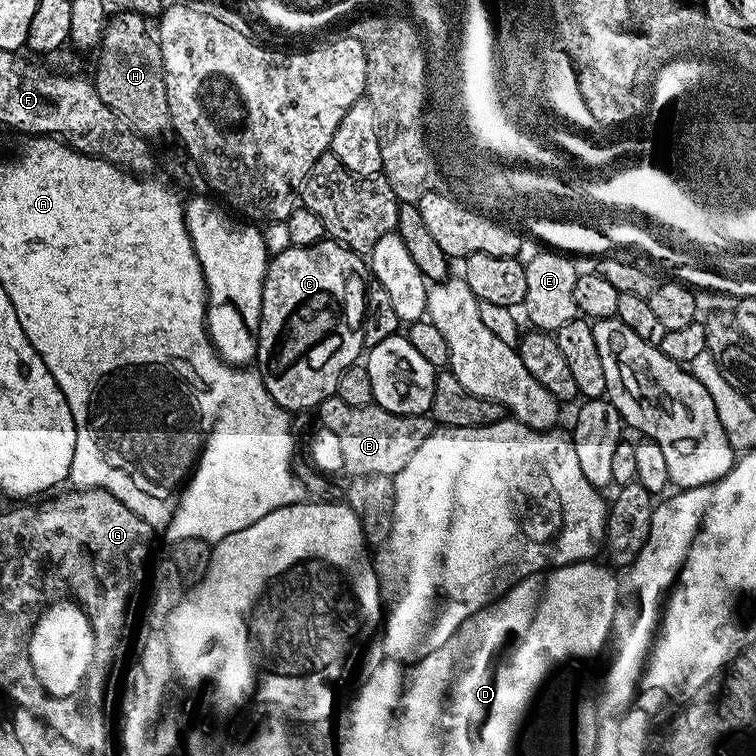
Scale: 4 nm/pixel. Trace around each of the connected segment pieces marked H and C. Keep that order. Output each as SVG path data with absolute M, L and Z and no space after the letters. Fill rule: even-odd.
M117 11L111 17L110 23L104 30L104 38L98 45L100 52L100 65L96 68L94 83L102 102L110 106L122 117L125 124L132 127L145 138L160 136L169 131L172 119L170 118L170 106L166 98L166 82L164 81L164 67L162 66L162 54L160 53L160 42L155 35L148 33L149 21L145 17L133 12Z
M325 238L319 240L317 244L293 248L291 246L283 248L281 252L275 253L268 261L268 272L264 276L262 286L262 310L260 311L260 328L256 331L256 358L254 361L255 371L260 373L262 382L274 398L276 405L289 414L304 412L307 408L319 409L320 403L326 398L336 395L338 378L342 378L342 370L346 370L350 365L357 363L365 351L364 346L364 293L366 291L366 260L359 252L351 252L349 248L338 243L337 240Z

